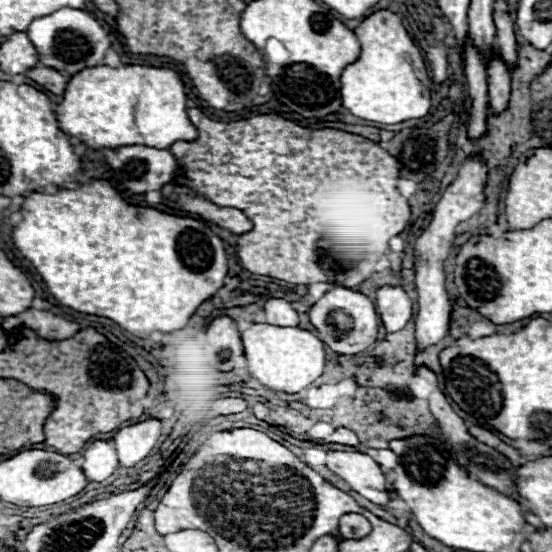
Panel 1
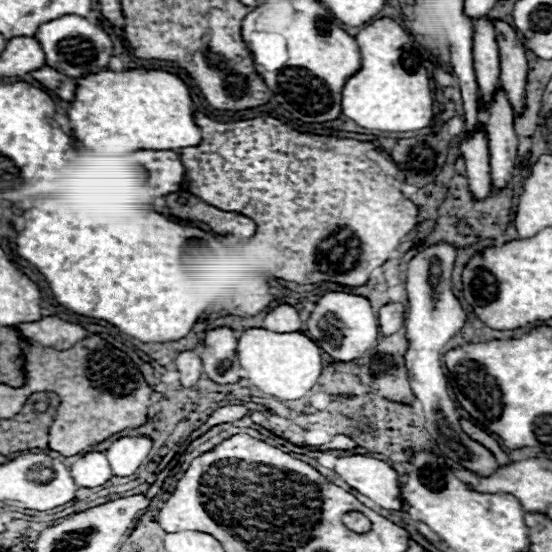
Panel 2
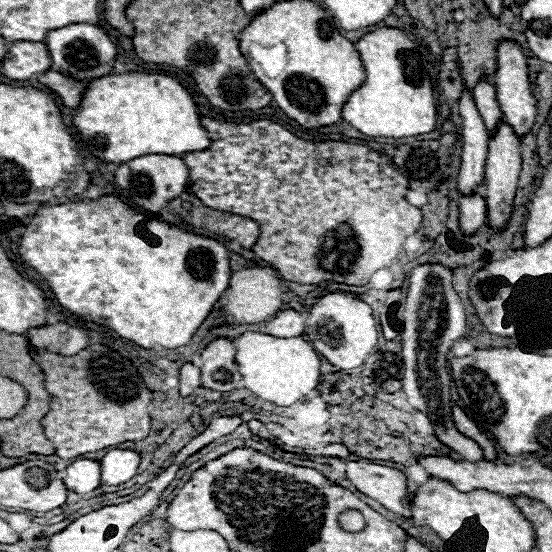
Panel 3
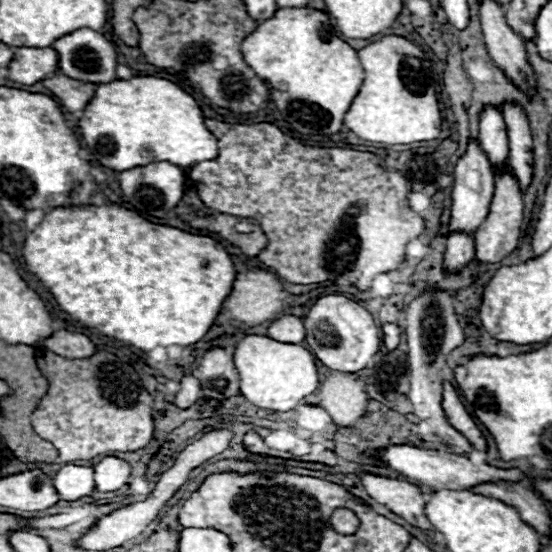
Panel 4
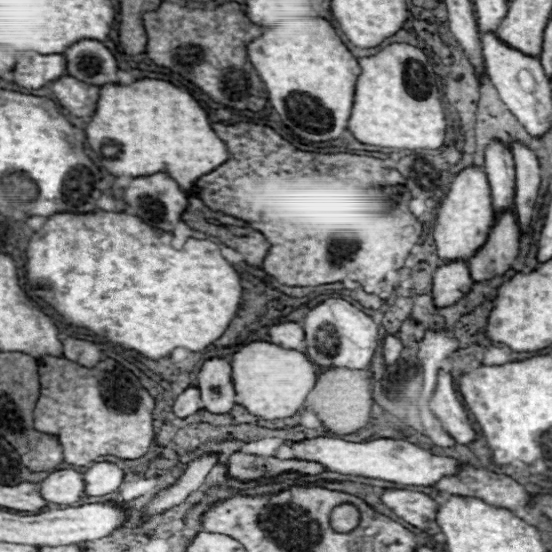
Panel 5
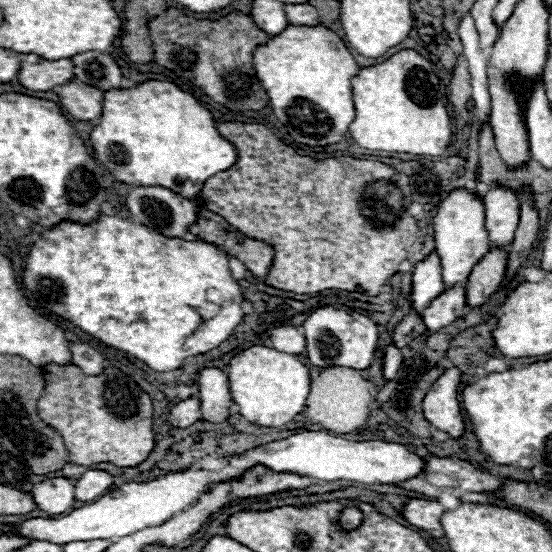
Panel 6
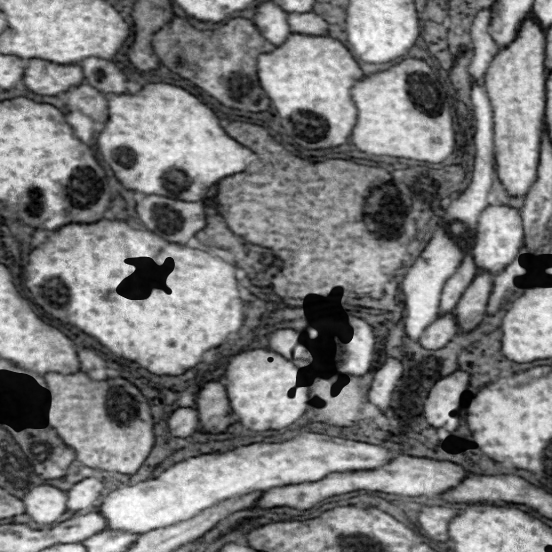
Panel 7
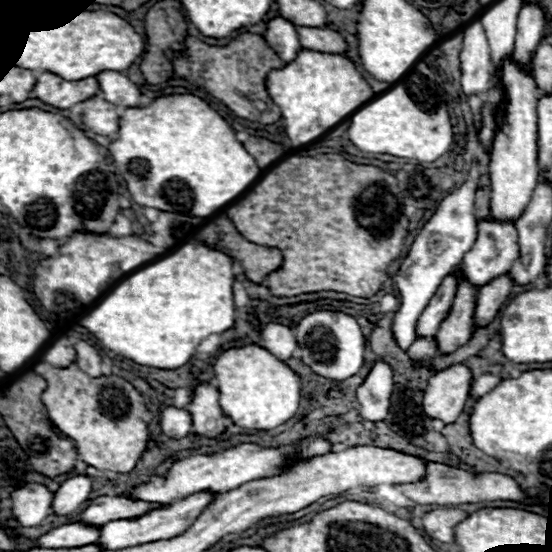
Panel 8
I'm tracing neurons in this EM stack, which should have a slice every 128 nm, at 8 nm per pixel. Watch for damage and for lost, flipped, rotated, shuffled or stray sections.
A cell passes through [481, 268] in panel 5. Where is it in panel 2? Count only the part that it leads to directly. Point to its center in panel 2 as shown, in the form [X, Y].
[502, 141]

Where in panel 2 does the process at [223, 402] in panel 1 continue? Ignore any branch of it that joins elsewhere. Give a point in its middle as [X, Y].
[224, 414]

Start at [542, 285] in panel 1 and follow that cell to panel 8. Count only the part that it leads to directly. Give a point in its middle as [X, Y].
[541, 324]

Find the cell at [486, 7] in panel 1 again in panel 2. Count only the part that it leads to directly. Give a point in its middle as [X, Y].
[487, 62]

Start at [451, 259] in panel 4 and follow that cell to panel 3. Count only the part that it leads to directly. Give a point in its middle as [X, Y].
[473, 208]

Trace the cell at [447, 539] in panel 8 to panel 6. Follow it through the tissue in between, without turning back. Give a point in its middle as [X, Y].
[427, 515]

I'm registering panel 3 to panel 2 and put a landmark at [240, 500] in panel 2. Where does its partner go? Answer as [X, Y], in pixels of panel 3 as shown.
[240, 500]

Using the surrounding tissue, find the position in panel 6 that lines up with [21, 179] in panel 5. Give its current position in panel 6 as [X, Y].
[21, 179]

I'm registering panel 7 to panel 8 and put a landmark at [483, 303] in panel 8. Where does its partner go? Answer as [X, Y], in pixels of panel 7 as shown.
[488, 309]

